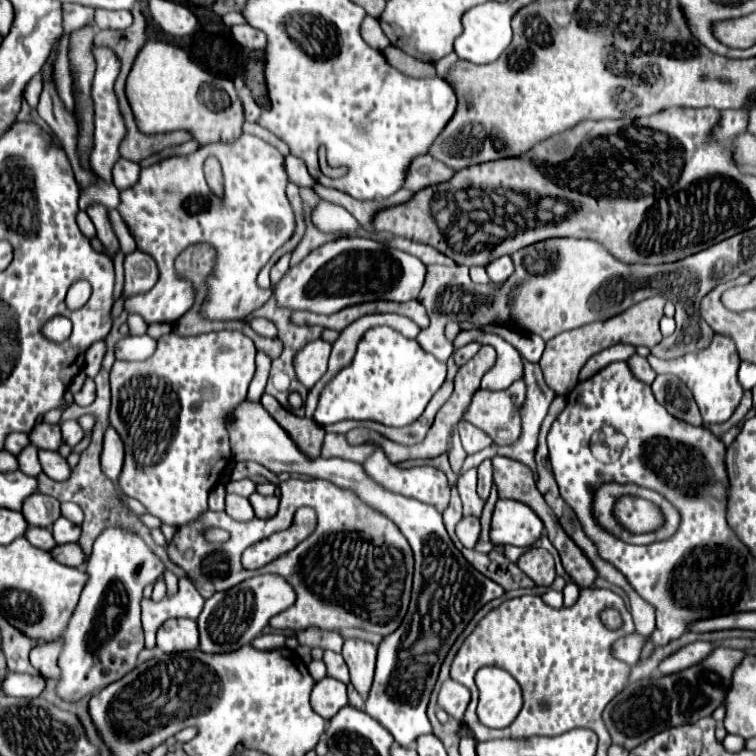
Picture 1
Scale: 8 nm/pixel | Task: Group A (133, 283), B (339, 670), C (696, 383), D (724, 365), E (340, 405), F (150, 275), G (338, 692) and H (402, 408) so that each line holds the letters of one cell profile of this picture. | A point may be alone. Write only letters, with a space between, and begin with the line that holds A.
A F
B
C D
E H
G

